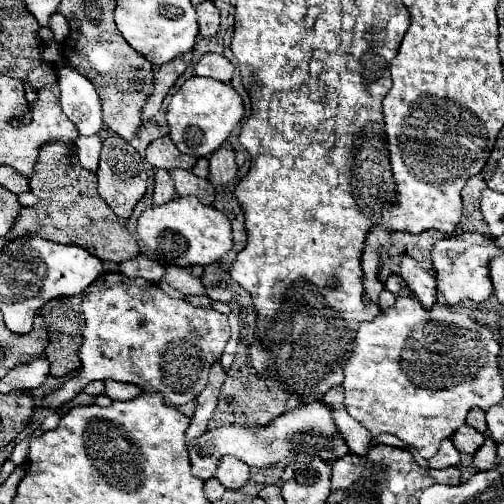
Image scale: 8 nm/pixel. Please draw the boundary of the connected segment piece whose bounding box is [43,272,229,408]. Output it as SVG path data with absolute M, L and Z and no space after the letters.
M105 272L87 288L83 294L83 316L85 328L83 330L83 344L79 348L81 367L79 374L65 382L65 388L49 394L43 404L47 406L61 406L75 398L87 382L103 380L101 372L107 370L109 380L129 382L143 388L143 392L159 392L169 406L183 406L199 396L199 392L207 384L207 376L211 366L221 358L225 344L229 340L229 322L227 316L215 312L211 308L197 308L183 298L171 298L159 290L153 282L127 278L119 272Z

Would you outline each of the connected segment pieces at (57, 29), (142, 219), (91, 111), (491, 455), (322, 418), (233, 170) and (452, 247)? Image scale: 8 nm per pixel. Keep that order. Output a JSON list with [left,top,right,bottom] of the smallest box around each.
[[49,12,69,42],[137,196,233,266],[57,58,103,136],[473,432,497,470],[189,400,349,480],[209,148,237,186],[431,232,503,306]]

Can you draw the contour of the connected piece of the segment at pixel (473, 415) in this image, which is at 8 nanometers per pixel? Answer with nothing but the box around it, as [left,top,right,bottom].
[467,408,487,432]

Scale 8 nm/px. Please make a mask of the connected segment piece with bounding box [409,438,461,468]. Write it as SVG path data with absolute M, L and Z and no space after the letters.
M451 438L443 440L437 456L433 456L431 460L425 460L419 456L419 452L415 448L409 448L411 454L415 456L415 460L423 466L423 468L449 468L449 466L457 466L461 460L461 454L457 452L457 448L451 444Z

